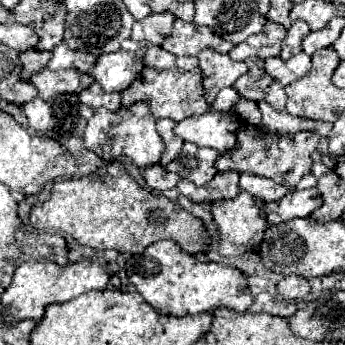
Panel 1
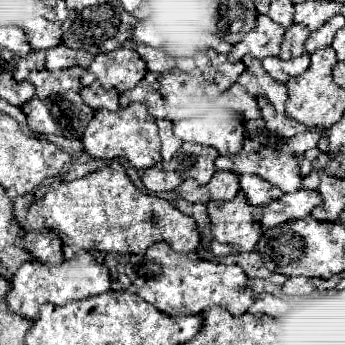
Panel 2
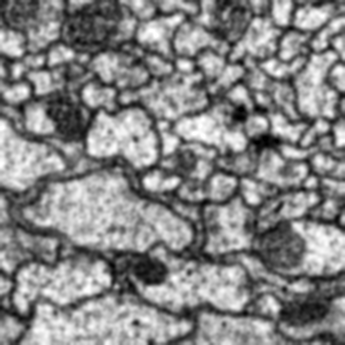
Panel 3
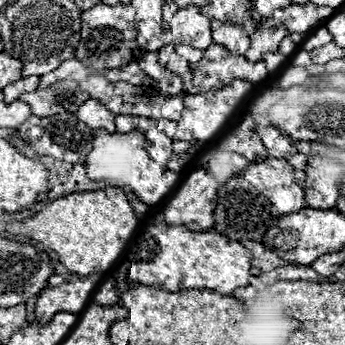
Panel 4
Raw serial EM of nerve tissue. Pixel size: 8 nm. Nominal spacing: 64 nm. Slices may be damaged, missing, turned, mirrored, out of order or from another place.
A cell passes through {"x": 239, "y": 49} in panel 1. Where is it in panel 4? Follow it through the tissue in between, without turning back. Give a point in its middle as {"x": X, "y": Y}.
{"x": 263, "y": 41}

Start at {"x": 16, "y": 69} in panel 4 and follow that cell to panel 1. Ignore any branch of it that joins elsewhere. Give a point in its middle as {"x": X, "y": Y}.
{"x": 21, "y": 38}

